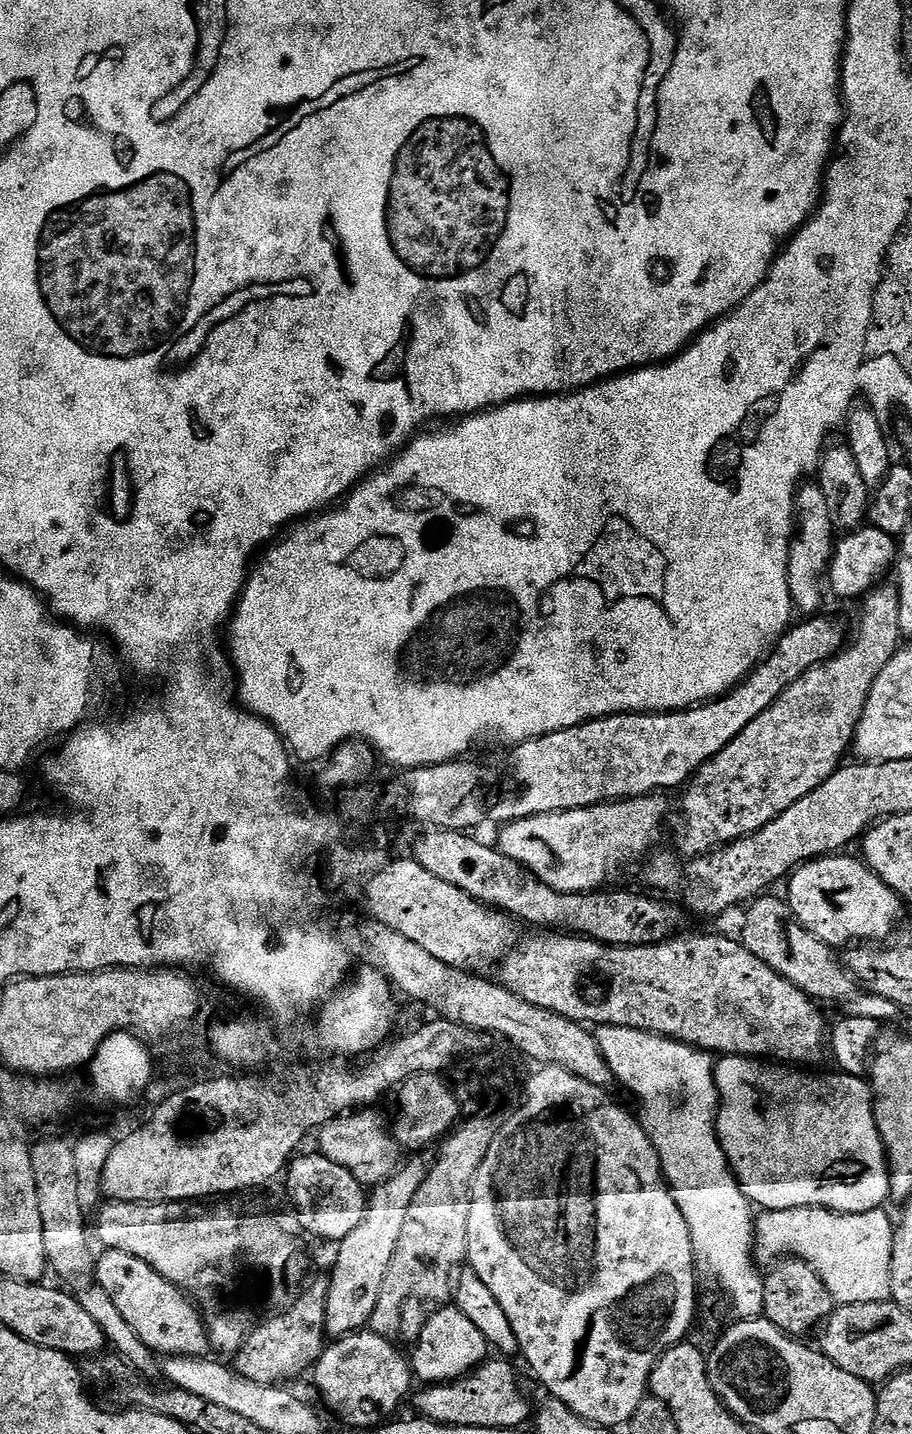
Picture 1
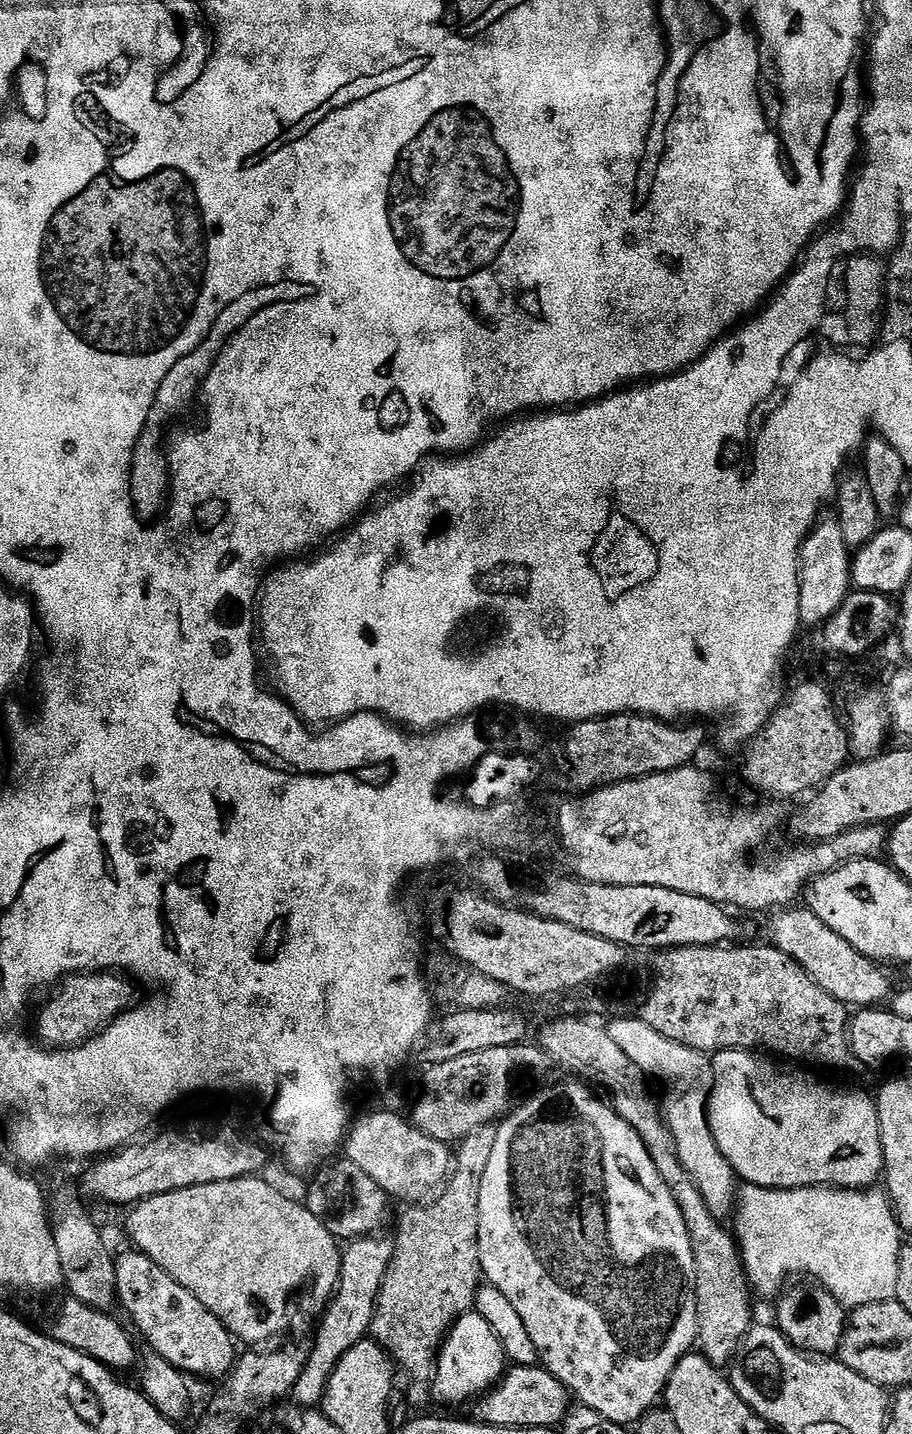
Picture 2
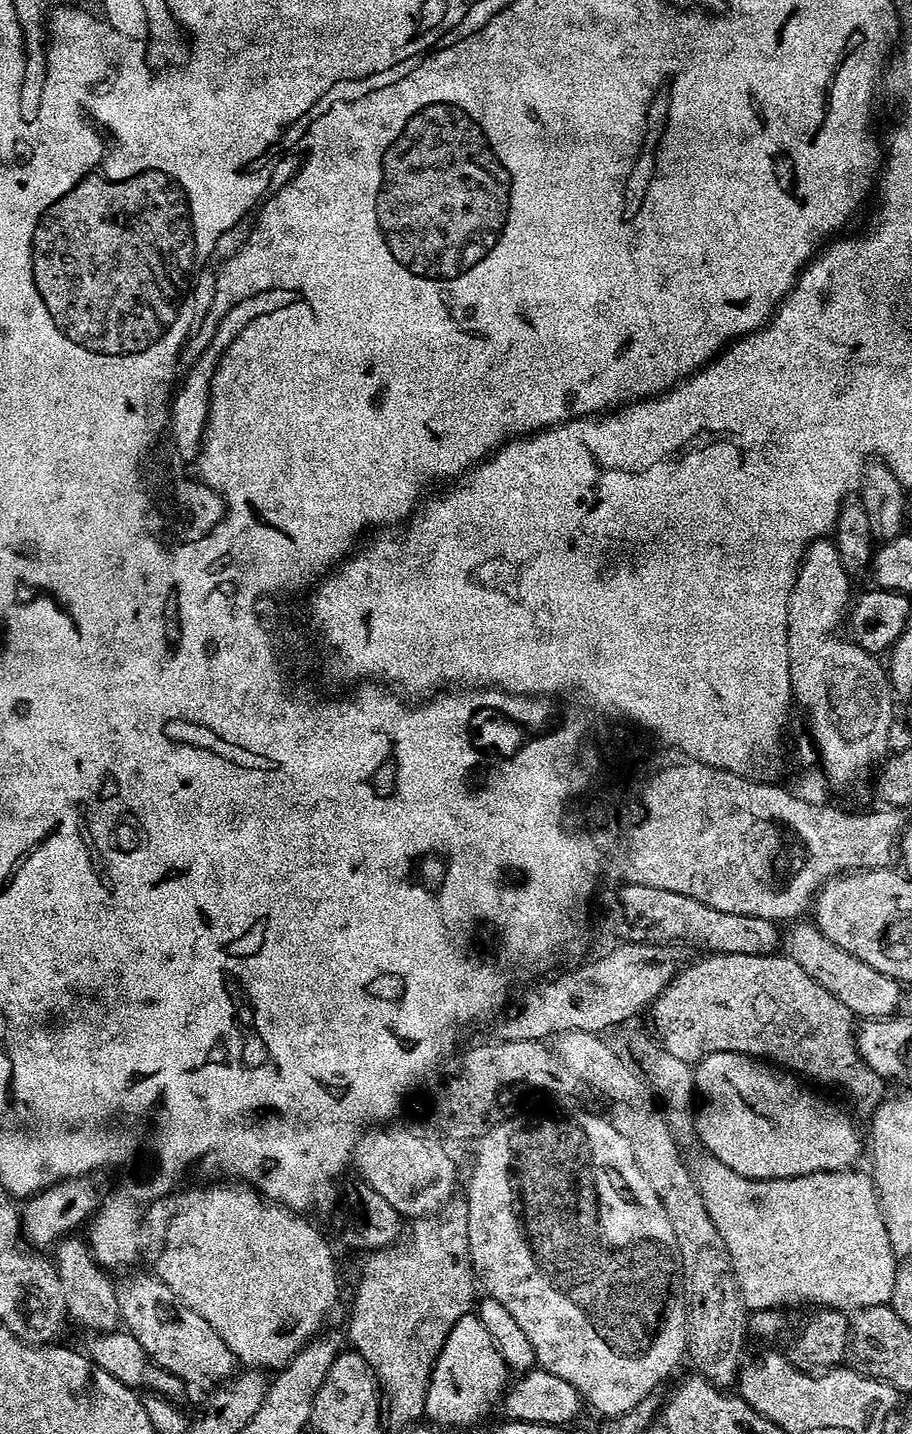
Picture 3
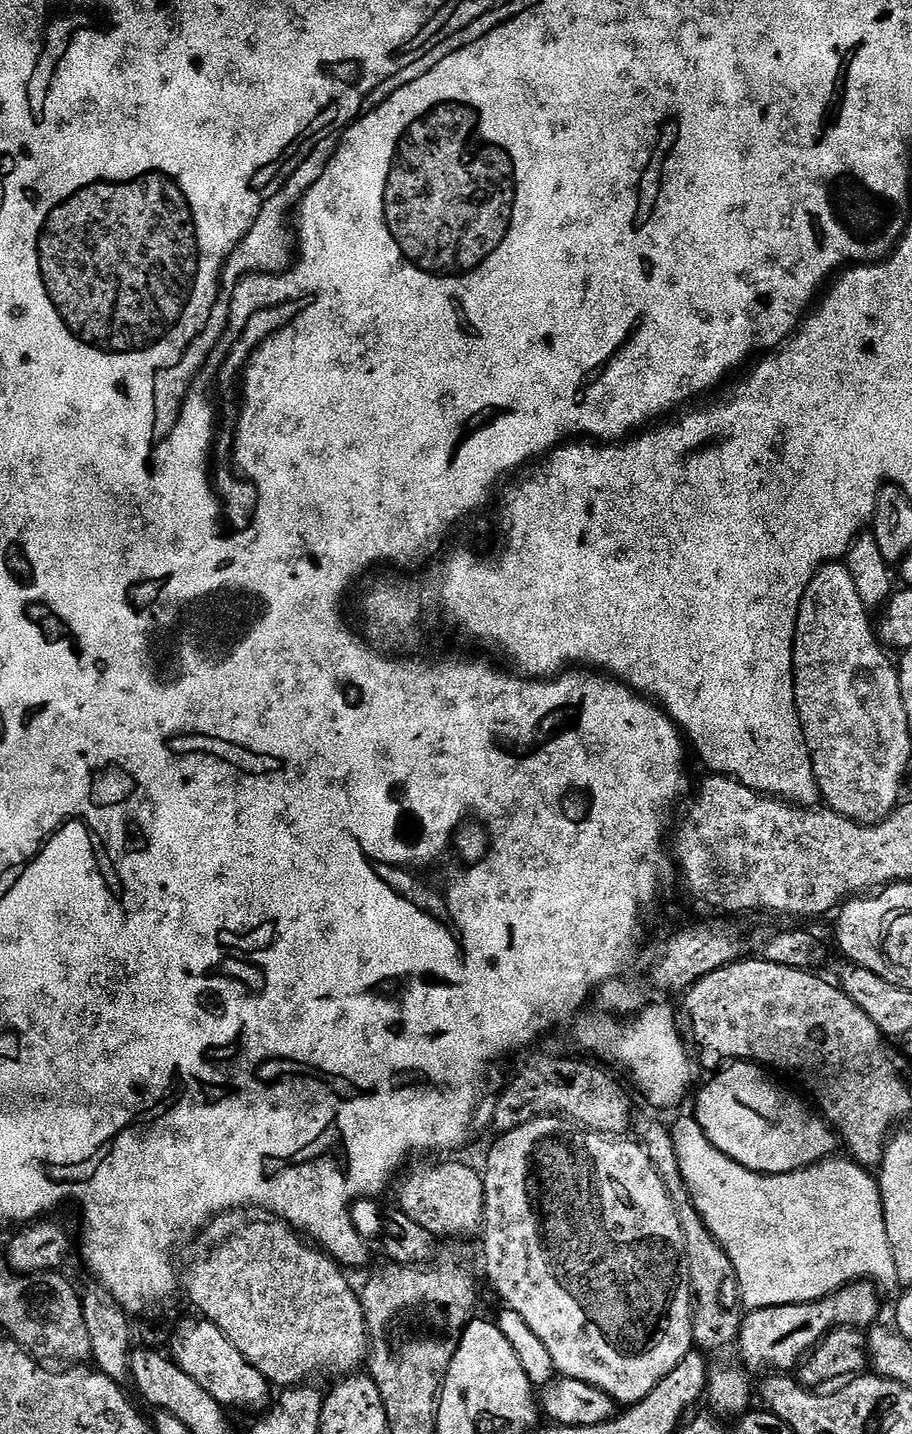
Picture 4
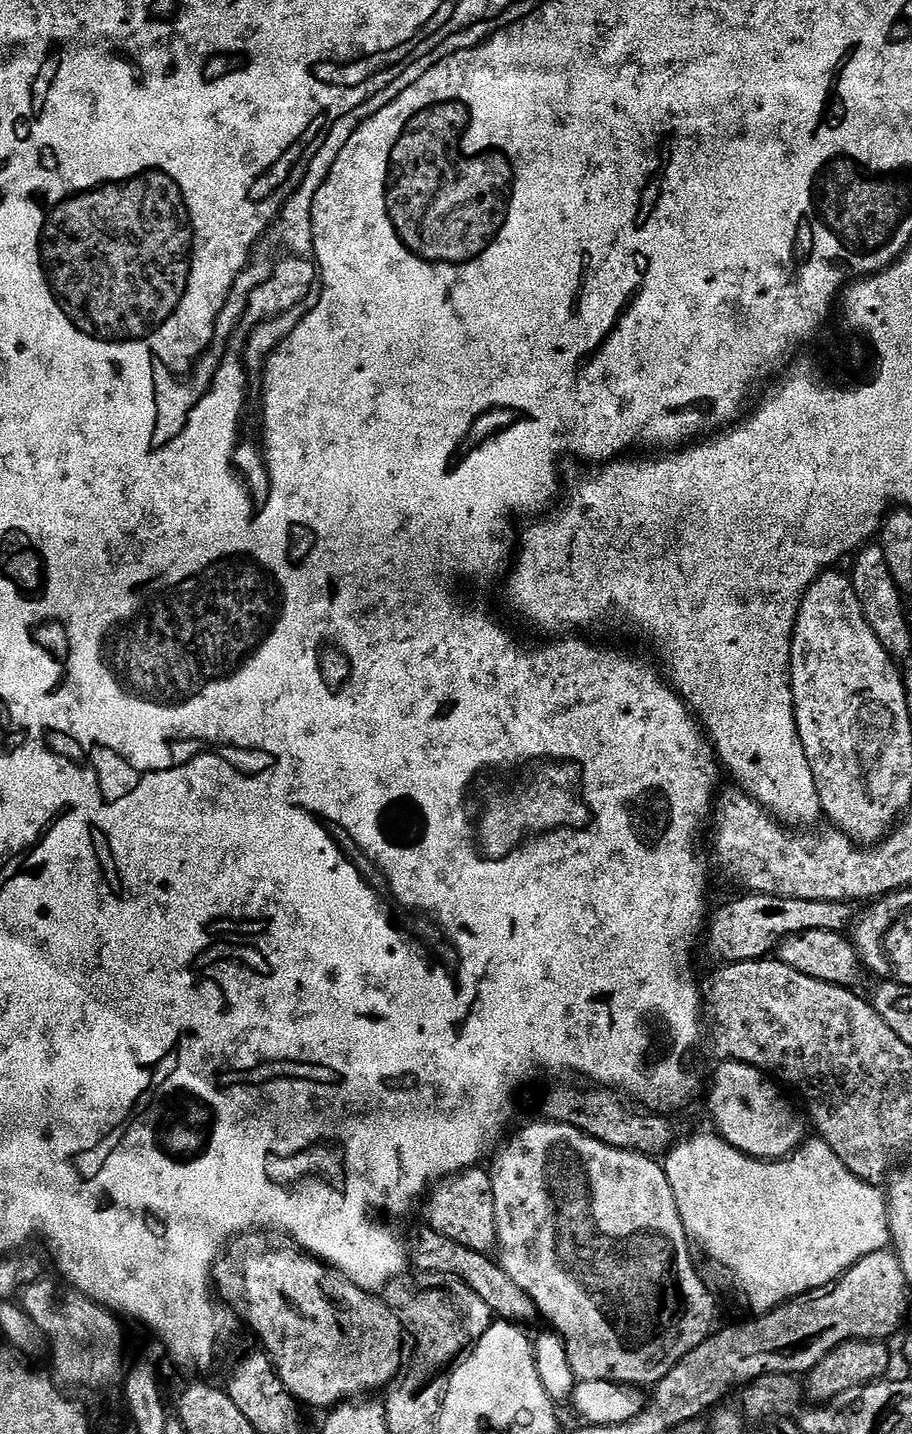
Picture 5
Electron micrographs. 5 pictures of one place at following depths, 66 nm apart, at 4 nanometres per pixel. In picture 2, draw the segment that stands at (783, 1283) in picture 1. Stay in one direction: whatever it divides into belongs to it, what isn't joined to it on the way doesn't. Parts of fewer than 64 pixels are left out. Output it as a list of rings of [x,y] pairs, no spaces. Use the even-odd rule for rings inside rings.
[[[815,1282],[804,1283],[808,1284],[789,1283],[787,1287],[779,1293],[778,1299],[775,1301],[775,1303],[777,1302],[776,1320],[774,1319],[775,1327],[780,1329],[782,1335],[785,1336],[798,1351],[825,1358],[831,1357],[840,1351],[840,1342],[844,1337],[846,1327],[846,1309],[843,1304],[838,1302],[838,1298],[834,1298],[834,1294],[830,1294],[826,1291],[821,1284]]]

